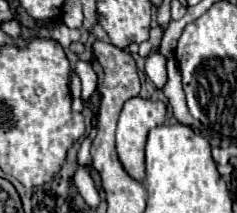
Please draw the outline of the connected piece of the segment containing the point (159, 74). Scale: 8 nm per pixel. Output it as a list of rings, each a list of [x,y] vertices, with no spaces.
[[[156,49],[150,53],[150,57],[146,59],[146,75],[150,77],[150,81],[162,89],[166,83],[166,57]]]

